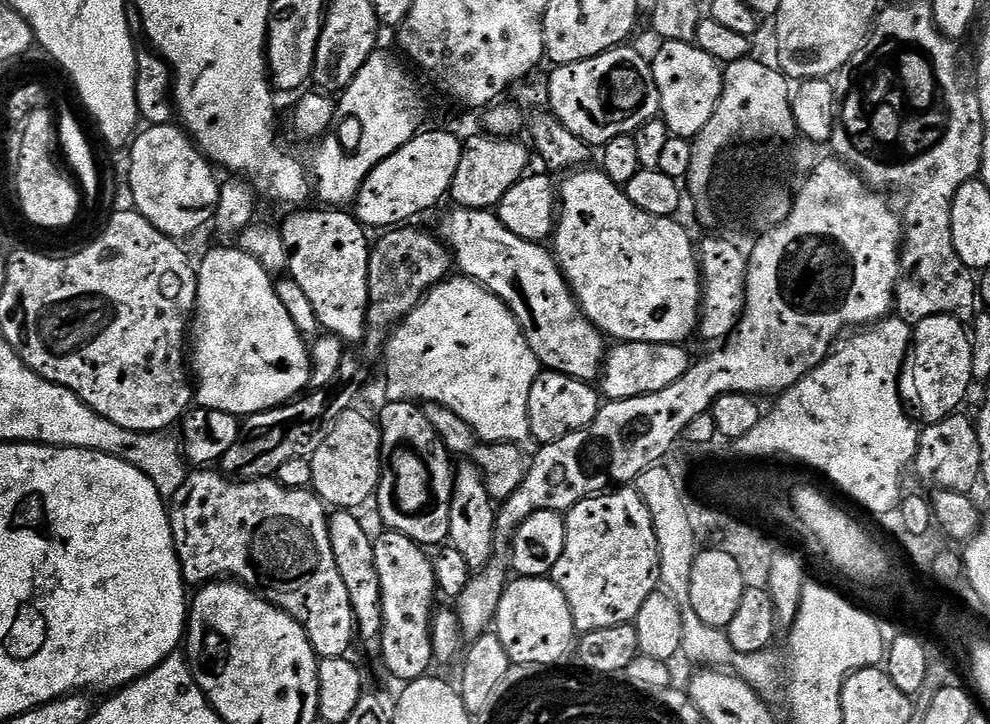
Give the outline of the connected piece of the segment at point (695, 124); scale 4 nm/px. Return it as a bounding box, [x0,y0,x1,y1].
[650,41,724,140]

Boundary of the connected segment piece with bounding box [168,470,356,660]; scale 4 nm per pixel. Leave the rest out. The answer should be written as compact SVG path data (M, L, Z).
M216 470L189 471L182 486L178 486L170 498L168 514L185 585L203 586L221 578L231 578L252 586L257 580L259 591L275 608L289 612L304 627L317 657L326 660L347 657L356 630L350 594L346 594L330 546L328 518L324 501L308 488L287 488L275 478L230 480Z

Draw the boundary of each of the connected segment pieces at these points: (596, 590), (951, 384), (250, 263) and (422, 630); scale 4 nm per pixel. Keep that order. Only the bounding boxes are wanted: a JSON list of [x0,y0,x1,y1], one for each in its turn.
[[550,486,660,633],[900,316,973,425],[190,246,313,418],[372,530,438,682]]

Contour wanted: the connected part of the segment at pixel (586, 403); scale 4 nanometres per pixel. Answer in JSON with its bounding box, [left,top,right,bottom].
[528,371,601,446]

